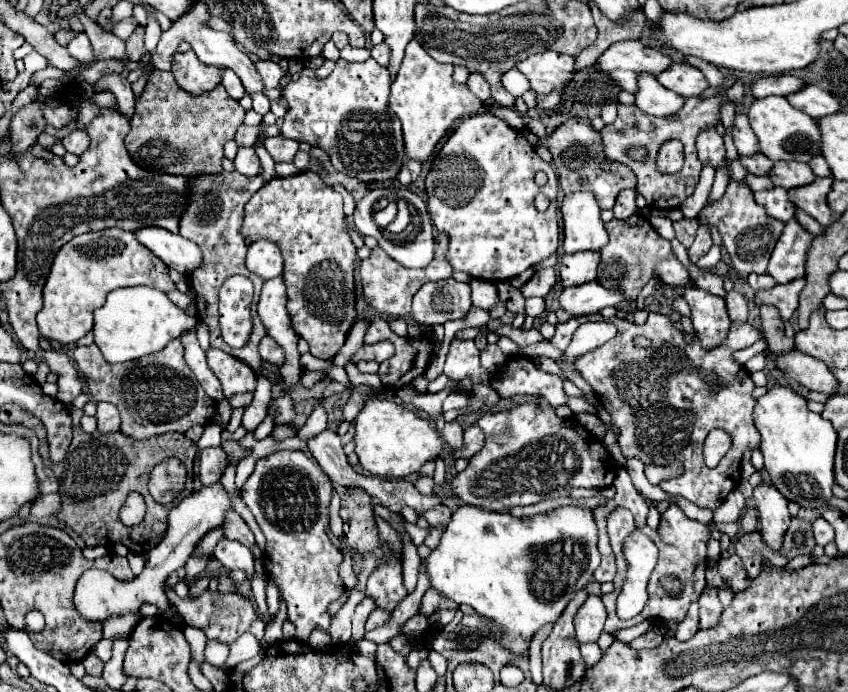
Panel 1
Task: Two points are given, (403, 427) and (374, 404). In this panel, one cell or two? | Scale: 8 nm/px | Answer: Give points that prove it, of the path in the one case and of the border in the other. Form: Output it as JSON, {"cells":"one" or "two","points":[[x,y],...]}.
{"cells":"one","points":[[394,415]]}

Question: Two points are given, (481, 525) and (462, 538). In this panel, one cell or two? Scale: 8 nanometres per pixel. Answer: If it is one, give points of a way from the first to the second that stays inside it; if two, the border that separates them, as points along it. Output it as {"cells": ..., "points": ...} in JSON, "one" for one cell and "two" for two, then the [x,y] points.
{"cells":"one","points":[[470,528]]}

